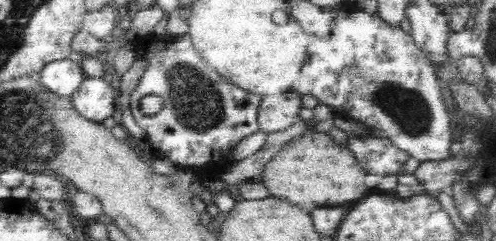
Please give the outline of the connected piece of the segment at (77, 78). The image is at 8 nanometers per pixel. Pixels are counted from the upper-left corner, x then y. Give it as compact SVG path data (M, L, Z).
M70 58L48 63L39 73L47 89L65 97L72 97L86 78L81 64Z

